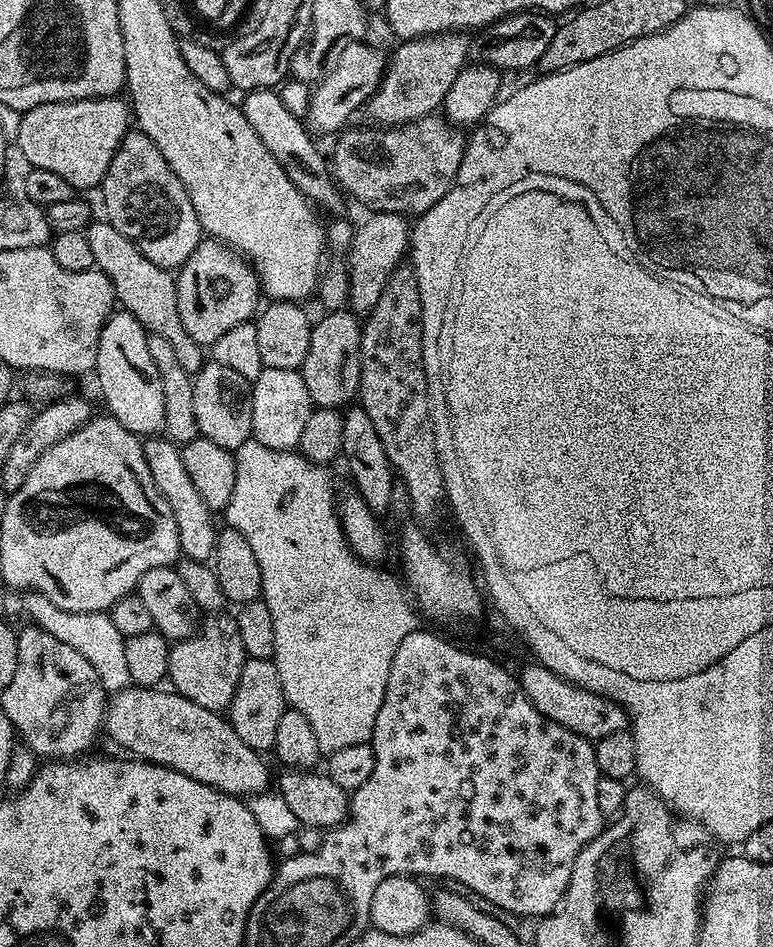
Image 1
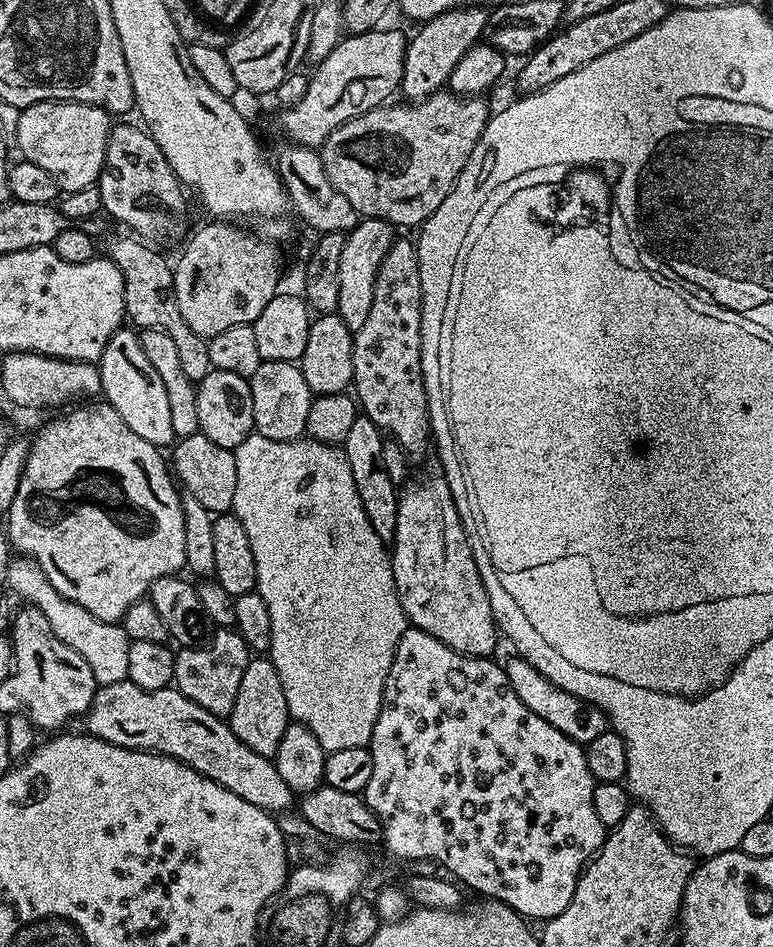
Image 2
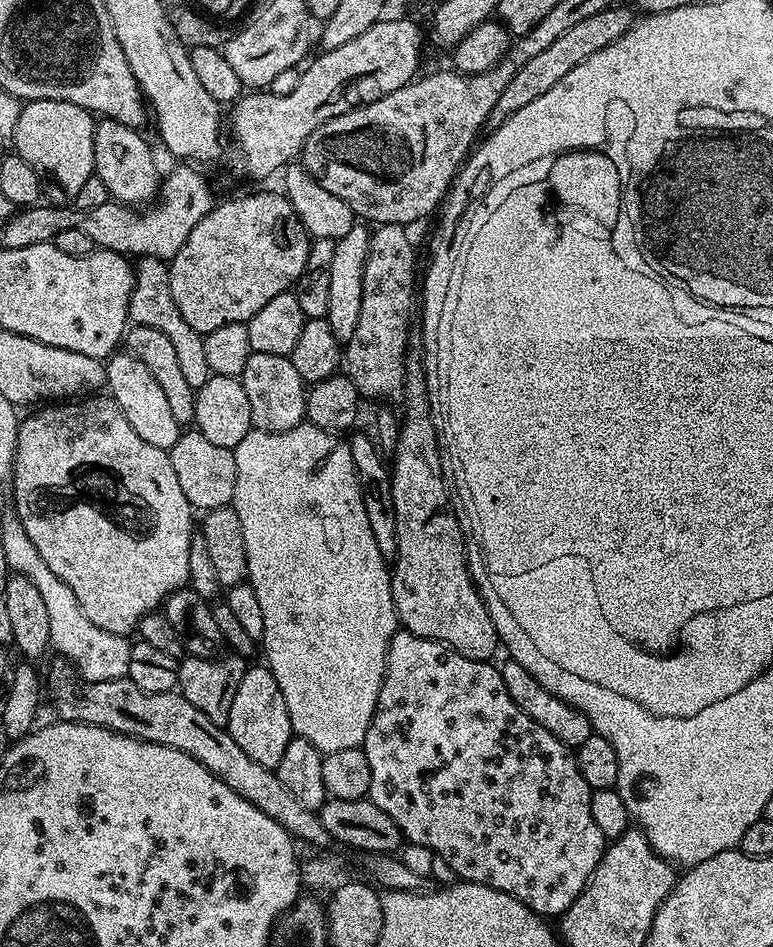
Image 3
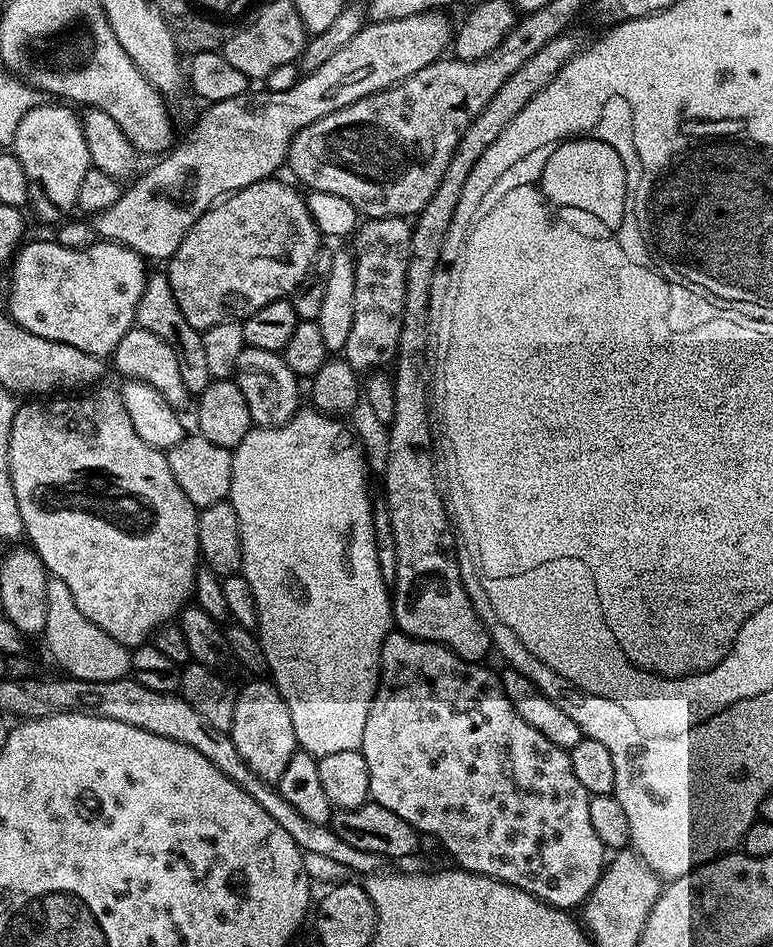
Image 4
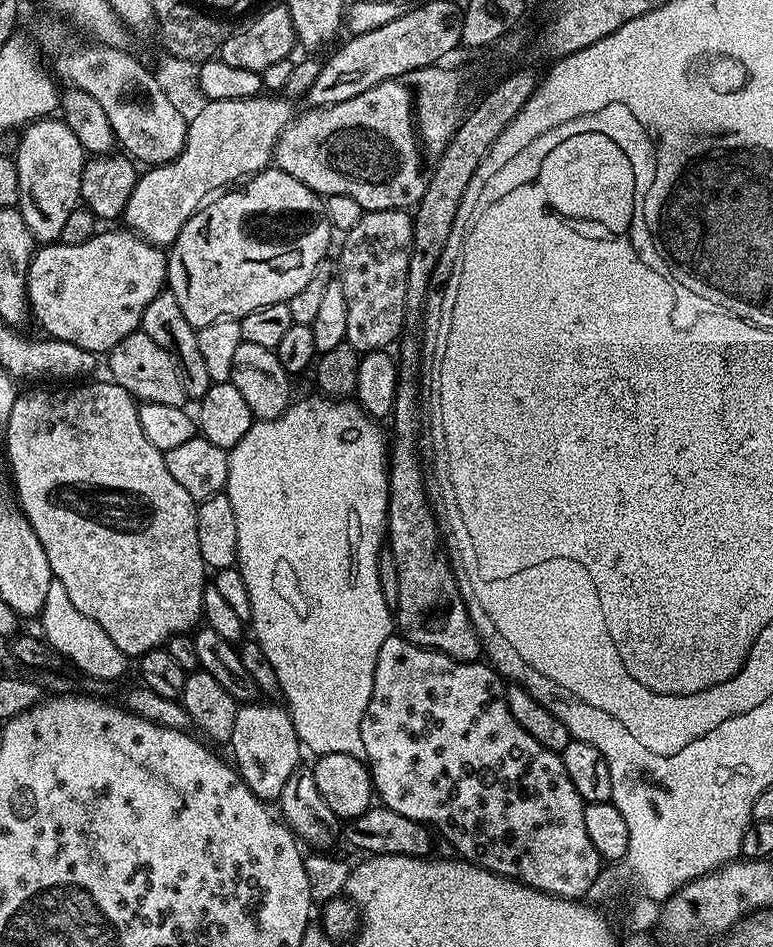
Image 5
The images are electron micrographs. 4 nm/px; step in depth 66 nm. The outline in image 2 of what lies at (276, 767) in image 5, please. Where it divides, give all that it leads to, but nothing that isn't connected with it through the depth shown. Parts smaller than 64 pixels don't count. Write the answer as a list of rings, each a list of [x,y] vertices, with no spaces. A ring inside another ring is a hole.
[[[252,658],[246,666],[246,674],[242,674],[242,682],[238,686],[238,698],[234,698],[234,710],[230,717],[234,734],[254,750],[254,754],[275,757],[278,742],[282,742],[282,734],[286,734],[286,726],[290,723],[286,694],[282,690],[282,678],[278,678],[278,670],[271,659]]]

